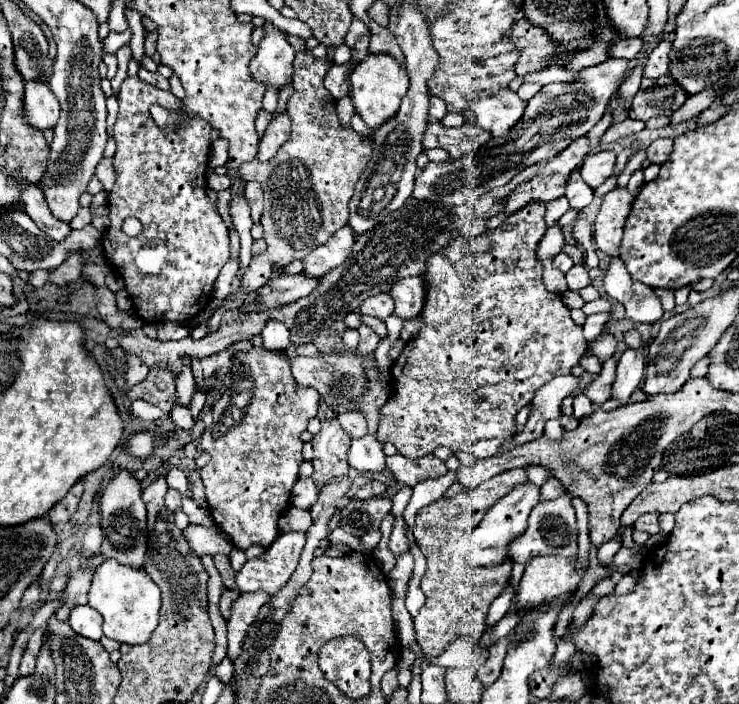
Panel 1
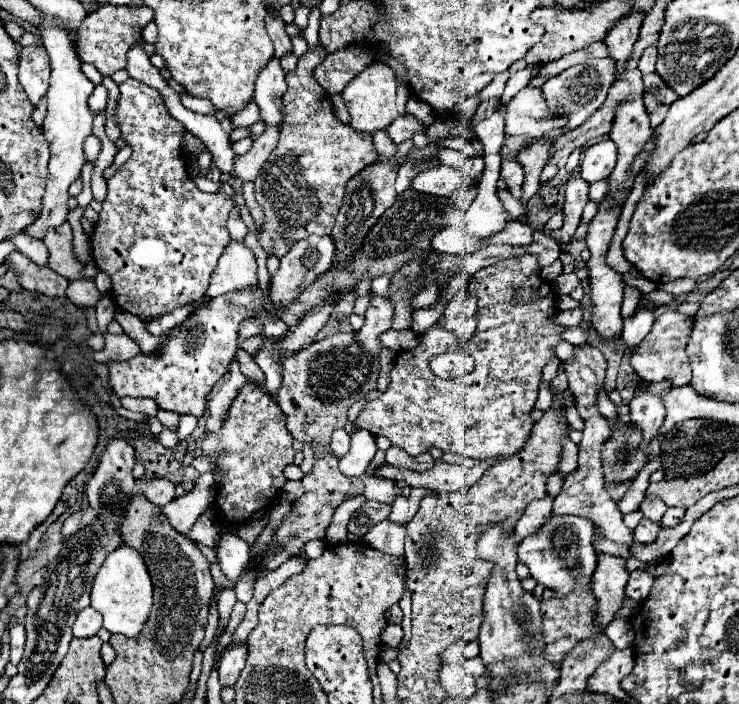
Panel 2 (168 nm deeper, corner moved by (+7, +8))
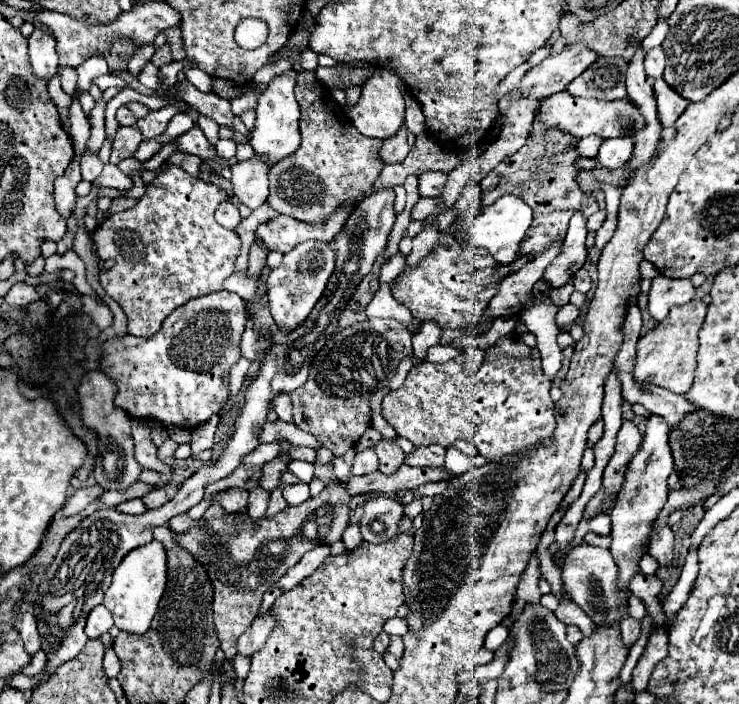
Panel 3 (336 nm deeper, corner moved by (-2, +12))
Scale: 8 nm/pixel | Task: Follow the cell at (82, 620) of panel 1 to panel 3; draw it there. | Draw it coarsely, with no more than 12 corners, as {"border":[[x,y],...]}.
{"border":[[96,606],[86,620],[86,636],[98,638],[114,626],[106,606]]}

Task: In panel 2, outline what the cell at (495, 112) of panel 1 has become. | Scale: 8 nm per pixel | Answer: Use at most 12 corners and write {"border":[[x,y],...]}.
{"border":[[525,86],[497,112],[507,134],[541,136],[565,126],[539,88]]}

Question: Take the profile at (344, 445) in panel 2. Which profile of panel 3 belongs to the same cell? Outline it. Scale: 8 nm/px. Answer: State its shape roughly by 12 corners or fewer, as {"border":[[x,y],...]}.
{"border":[[356,450],[334,458],[334,474],[348,482]]}

